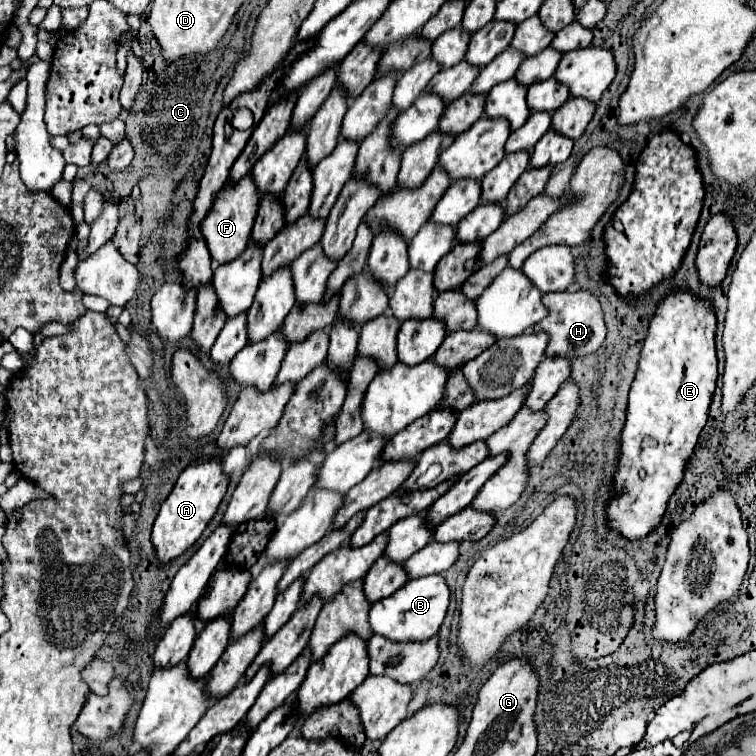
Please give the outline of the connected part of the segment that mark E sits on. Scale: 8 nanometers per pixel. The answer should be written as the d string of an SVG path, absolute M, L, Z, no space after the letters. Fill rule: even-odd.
M685 290L669 292L661 300L657 314L649 322L637 376L629 390L629 404L625 412L625 426L619 436L619 460L613 474L613 496L607 500L607 526L625 540L643 540L663 520L669 498L683 480L687 460L691 458L699 432L703 430L711 396L717 384L717 356L715 356L715 312L705 302Z

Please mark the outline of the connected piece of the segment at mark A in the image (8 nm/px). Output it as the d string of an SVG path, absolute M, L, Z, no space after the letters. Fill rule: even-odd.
M199 460L181 472L175 488L161 504L161 510L151 532L151 542L159 566L167 566L167 562L173 562L173 558L185 554L199 540L205 526L217 512L217 506L225 496L227 484L229 478L225 478L219 460Z

